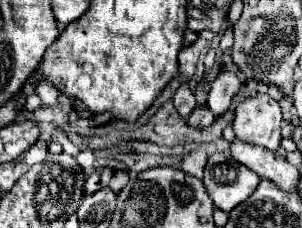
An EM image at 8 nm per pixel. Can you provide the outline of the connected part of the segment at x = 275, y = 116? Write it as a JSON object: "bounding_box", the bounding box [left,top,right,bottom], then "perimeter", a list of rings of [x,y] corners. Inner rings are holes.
{"bounding_box":[232,95,282,151],"perimeter":[[[254,95],[238,103],[232,125],[238,139],[276,151],[282,139],[282,109],[270,95]]]}

